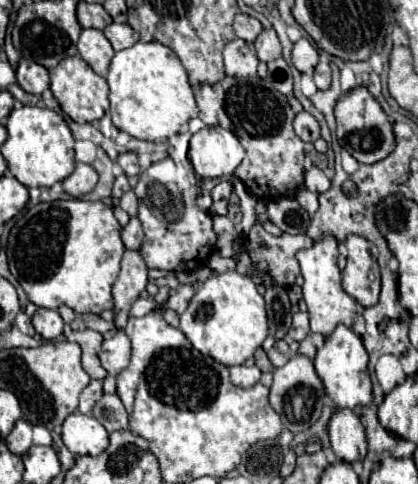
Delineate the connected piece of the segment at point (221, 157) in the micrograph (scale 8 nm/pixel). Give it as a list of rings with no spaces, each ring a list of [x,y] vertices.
[[[206,126],[190,139],[190,160],[194,172],[202,178],[218,180],[232,176],[244,154],[238,138],[222,126]]]

